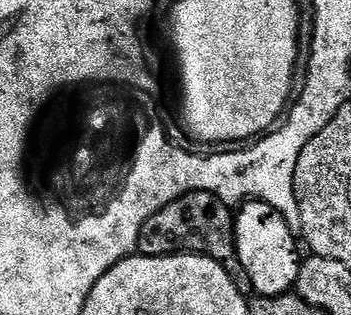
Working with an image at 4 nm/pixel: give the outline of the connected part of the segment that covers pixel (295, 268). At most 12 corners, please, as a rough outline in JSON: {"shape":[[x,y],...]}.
{"shape":[[249,200],[236,259],[256,296],[289,295],[302,256],[286,218]]}

